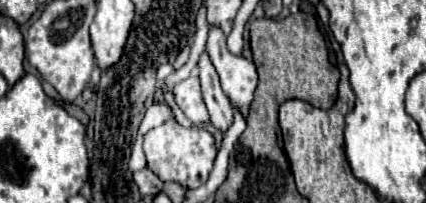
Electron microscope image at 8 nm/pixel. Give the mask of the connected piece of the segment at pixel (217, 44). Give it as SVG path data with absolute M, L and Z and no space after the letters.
M209 25L207 55L219 73L221 87L225 95L231 99L231 105L239 107L243 115L247 115L253 91L257 87L257 71L251 59L235 57L233 53L229 53L225 41L227 37L221 31L221 27Z

